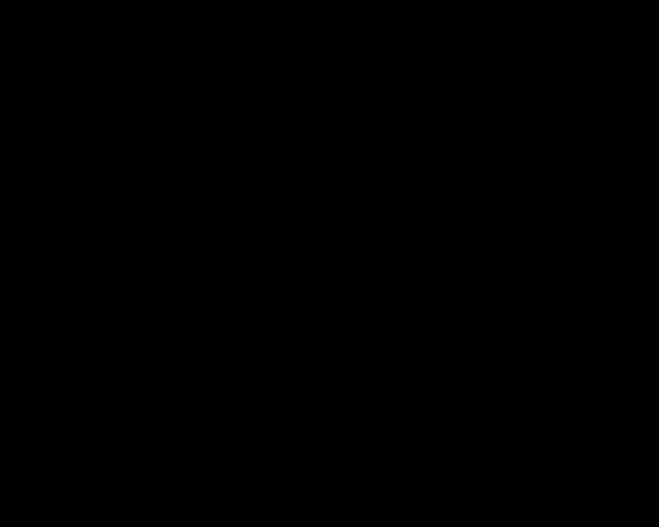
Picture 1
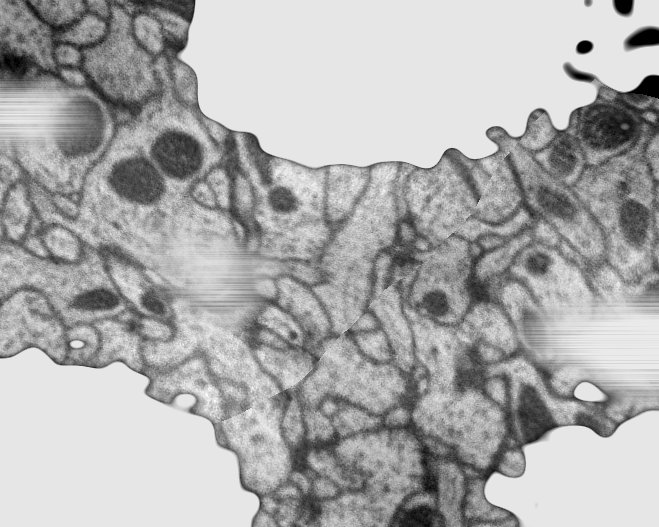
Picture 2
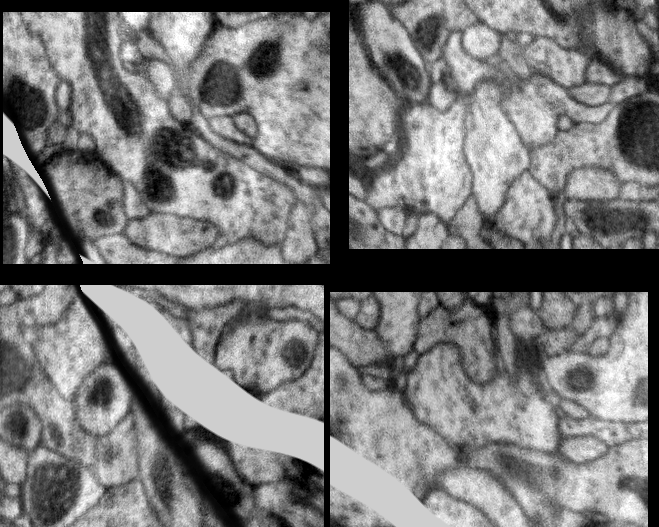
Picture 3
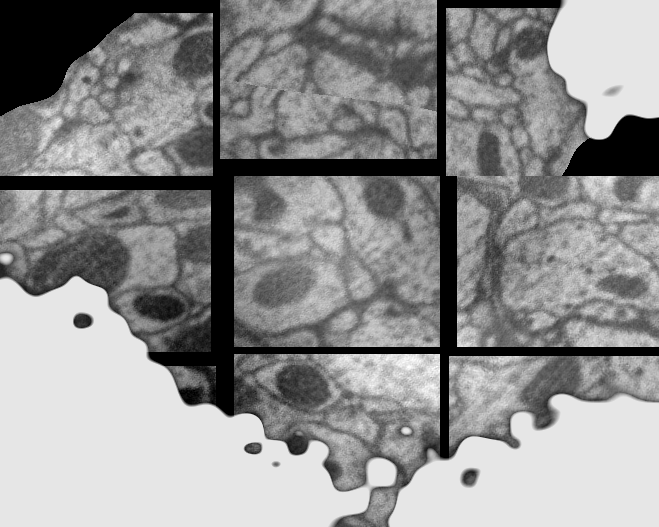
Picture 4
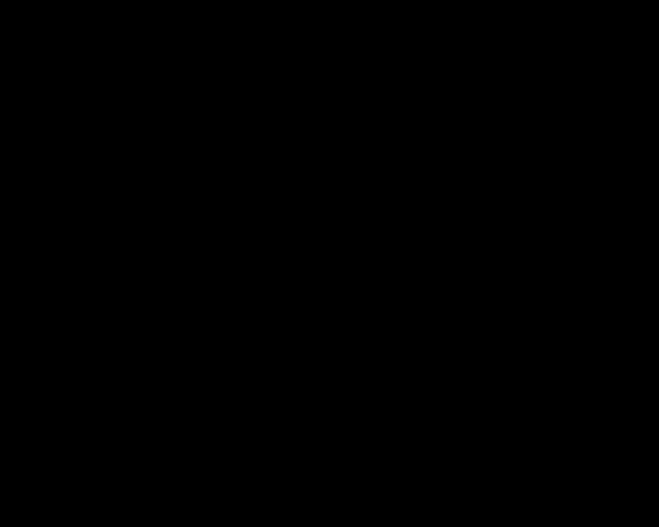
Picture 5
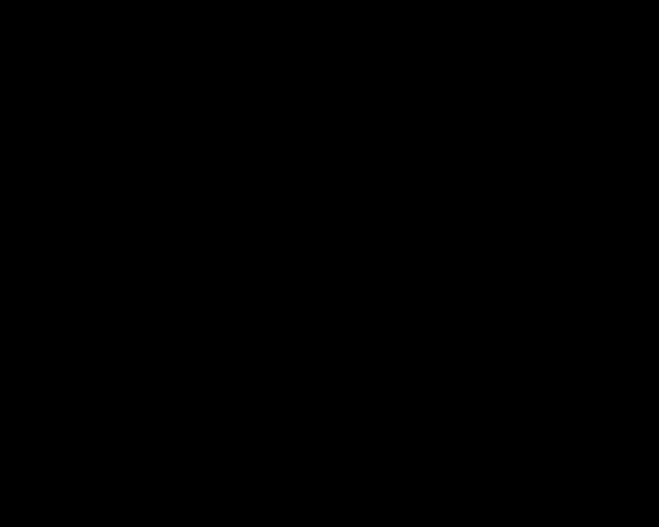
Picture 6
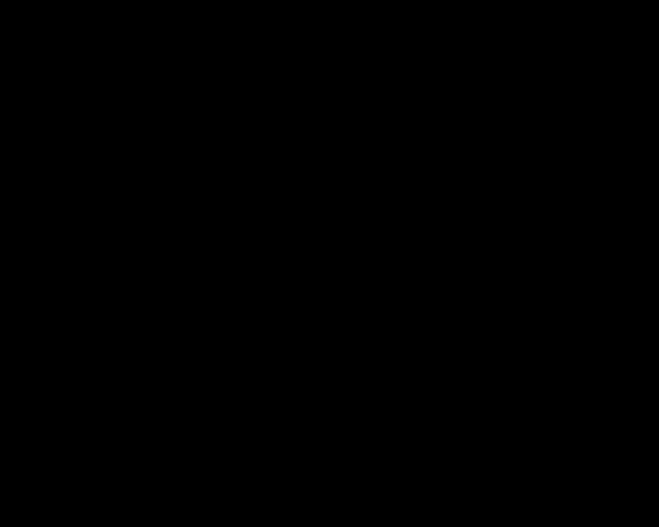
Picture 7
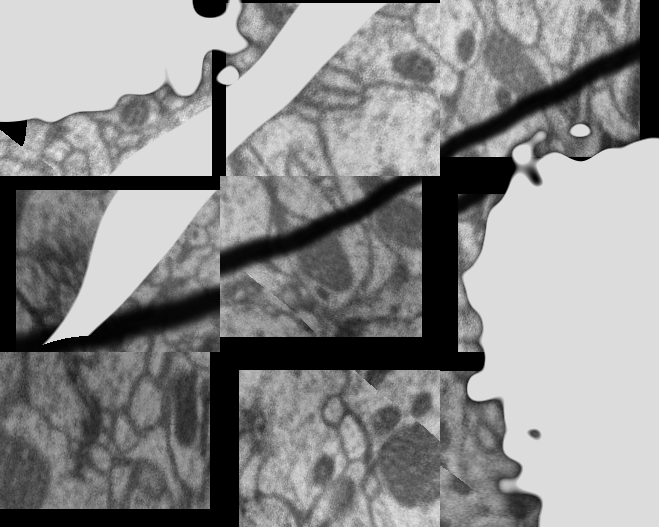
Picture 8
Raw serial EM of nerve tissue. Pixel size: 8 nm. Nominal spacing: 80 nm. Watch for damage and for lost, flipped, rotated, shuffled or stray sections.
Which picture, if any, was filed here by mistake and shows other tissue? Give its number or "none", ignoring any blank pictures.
none

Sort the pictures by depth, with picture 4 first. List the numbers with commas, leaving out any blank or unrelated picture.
4, 8, 3, 2

